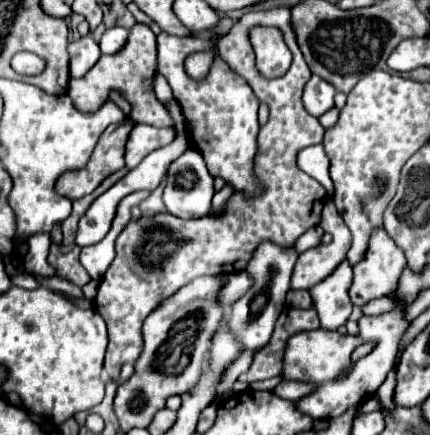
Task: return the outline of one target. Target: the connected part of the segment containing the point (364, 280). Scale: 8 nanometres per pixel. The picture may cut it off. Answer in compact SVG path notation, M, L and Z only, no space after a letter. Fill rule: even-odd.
M376 229L370 237L370 245L366 251L366 257L354 267L354 283L350 287L350 299L356 307L364 307L372 299L386 297L390 293L398 291L398 279L406 267L406 257L402 257L402 249L386 237L384 229Z

